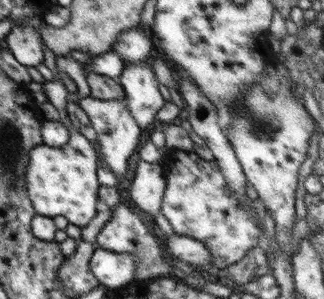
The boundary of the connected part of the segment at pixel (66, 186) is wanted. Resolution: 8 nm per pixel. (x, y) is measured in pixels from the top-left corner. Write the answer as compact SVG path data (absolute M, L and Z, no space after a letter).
M46 81L43 83L43 92L59 112L60 122L69 131L70 139L67 145L63 145L61 148L42 144L29 153L26 192L36 215L51 219L57 216L65 217L69 224L82 228L97 215L96 205L99 201L98 189L100 186L97 169L101 157L96 154L92 143L73 127L69 119L66 110L69 92L65 83Z

